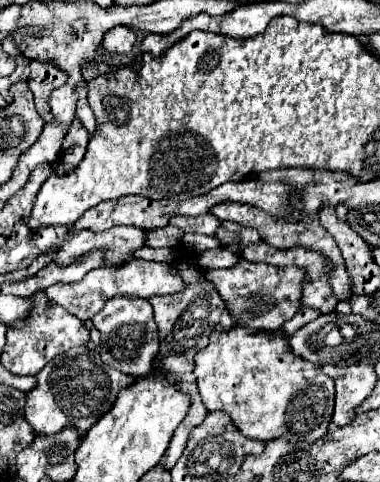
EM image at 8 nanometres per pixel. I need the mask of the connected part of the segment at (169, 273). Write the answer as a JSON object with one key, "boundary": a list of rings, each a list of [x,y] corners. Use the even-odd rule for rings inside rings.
{"boundary":[[[130,260],[130,264],[118,266],[118,268],[110,268],[110,266],[96,268],[94,272],[88,272],[82,280],[78,280],[78,284],[54,284],[46,290],[46,296],[52,302],[64,306],[80,320],[88,320],[114,296],[138,296],[148,300],[150,296],[174,294],[174,292],[180,292],[182,288],[184,288],[184,280],[176,274],[176,270],[170,264]]]}

